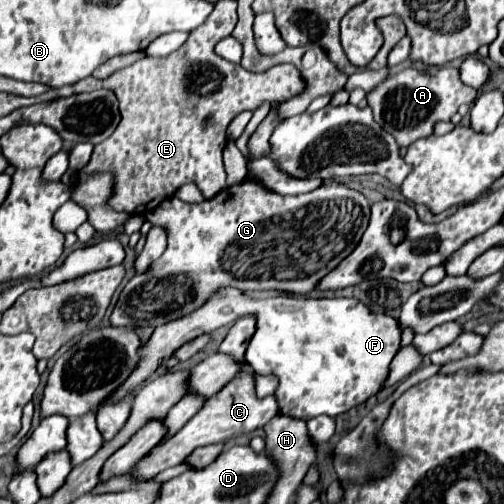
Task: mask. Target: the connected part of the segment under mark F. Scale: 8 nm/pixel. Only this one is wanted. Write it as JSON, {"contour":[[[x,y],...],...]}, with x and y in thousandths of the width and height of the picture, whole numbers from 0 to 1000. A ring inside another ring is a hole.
{"contour":[[[437,571],[437,579],[425,579],[389,619],[306,655],[302,671],[278,694],[282,714],[274,730],[246,766],[226,778],[222,794],[246,790],[254,774],[266,774],[298,750],[349,690],[464,641],[478,619],[504,619],[512,631],[512,651],[488,694],[492,722],[512,742],[548,742],[556,750],[548,774],[552,810],[560,821],[595,833],[615,833],[635,821],[671,825],[750,782],[794,687],[798,659],[790,639],[770,623],[734,619],[706,591],[512,591],[468,571]]]}

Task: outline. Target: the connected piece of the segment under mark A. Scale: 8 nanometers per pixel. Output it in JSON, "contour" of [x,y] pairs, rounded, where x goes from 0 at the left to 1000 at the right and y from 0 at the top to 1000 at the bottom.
{"contour":[[[853,131],[845,139],[806,135],[790,147],[770,151],[738,183],[726,187],[726,198],[742,222],[742,238],[786,274],[794,294],[810,294],[817,282],[853,270],[865,242],[889,242],[917,206],[937,206],[944,190],[948,183],[940,175],[917,167],[909,135]]]}

